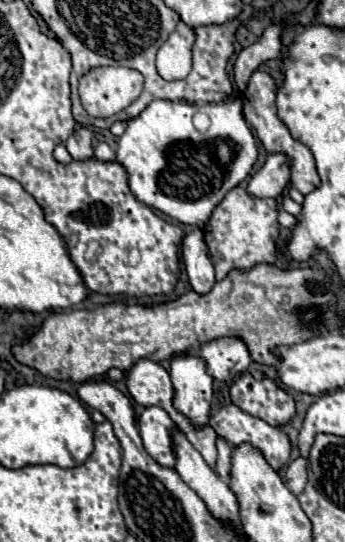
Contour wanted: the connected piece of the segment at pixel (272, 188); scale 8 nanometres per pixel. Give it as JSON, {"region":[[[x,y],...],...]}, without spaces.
{"region":[[[270,154],[266,164],[248,180],[248,194],[254,198],[278,198],[290,182],[290,168],[286,168],[286,156]]]}

